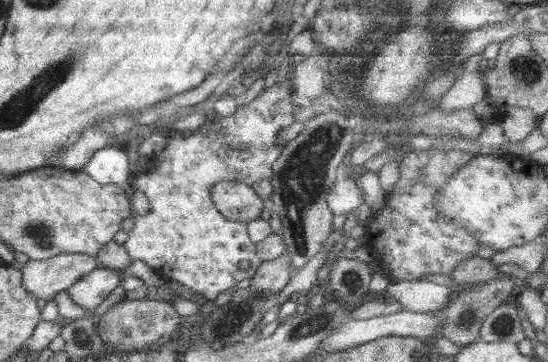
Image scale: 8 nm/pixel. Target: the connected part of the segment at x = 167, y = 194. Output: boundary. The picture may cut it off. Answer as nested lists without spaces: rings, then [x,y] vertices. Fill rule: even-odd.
[[[292,80],[276,81],[265,88],[249,102],[239,103],[237,111],[231,116],[219,117],[207,121],[197,130],[172,132],[167,137],[167,145],[161,152],[153,155],[149,161],[151,169],[138,173],[131,180],[134,188],[145,193],[151,204],[147,215],[133,214],[133,229],[128,232],[127,241],[122,243],[132,262],[146,262],[167,281],[173,280],[205,296],[208,302],[216,300],[220,292],[237,288],[245,278],[251,278],[263,262],[256,252],[256,243],[248,235],[246,223],[230,221],[224,217],[211,198],[211,186],[221,181],[239,181],[253,184],[259,180],[270,180],[273,176],[273,163],[283,152],[287,141],[279,142],[279,133],[295,122],[297,103],[293,101]],[[241,262],[251,264],[247,270],[241,270]]]

